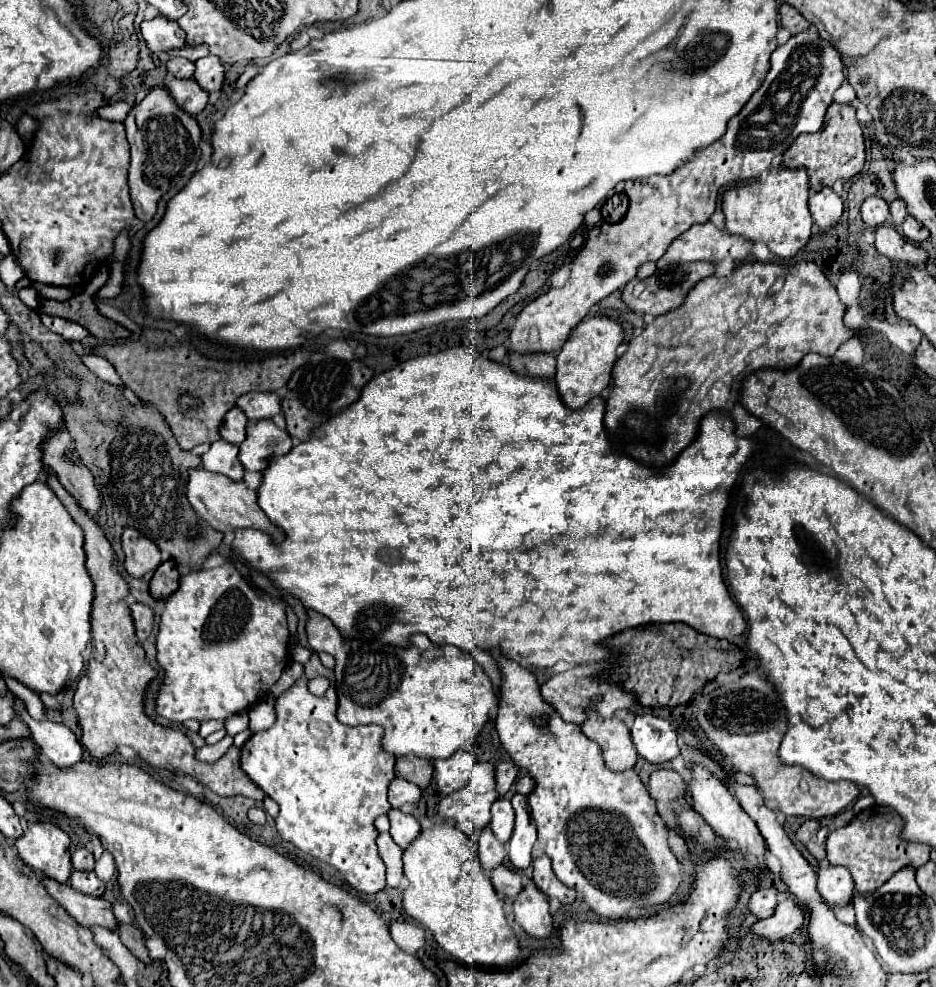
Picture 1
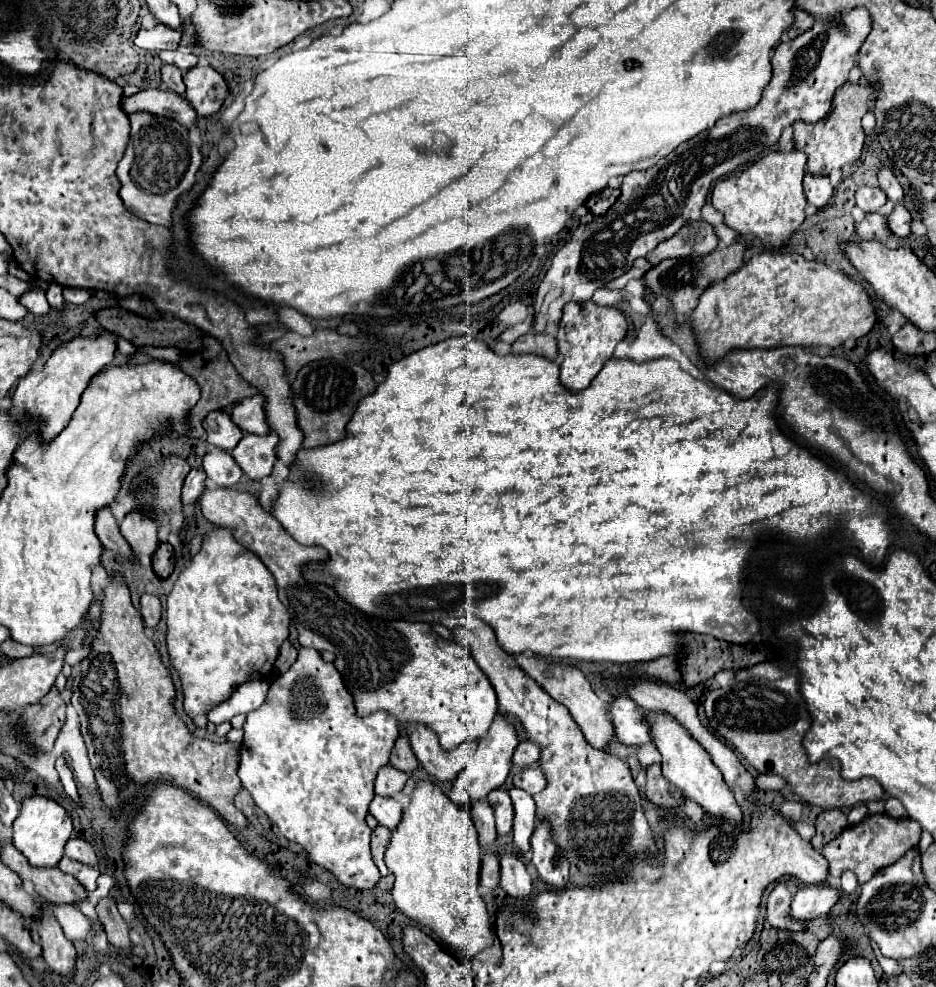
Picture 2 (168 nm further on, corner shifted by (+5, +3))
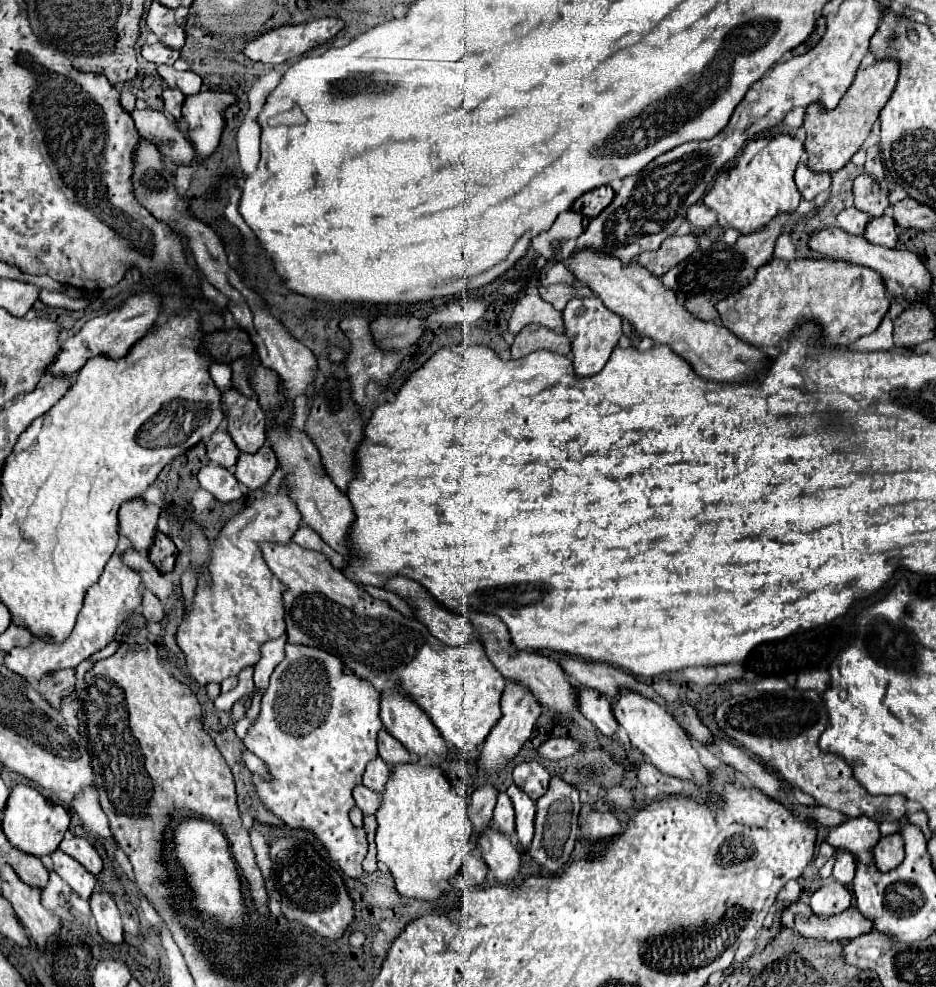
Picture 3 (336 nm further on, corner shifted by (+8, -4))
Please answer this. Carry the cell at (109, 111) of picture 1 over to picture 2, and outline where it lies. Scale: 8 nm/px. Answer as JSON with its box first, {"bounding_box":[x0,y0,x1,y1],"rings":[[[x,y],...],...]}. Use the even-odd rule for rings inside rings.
{"bounding_box":[121,88,197,128],"rings":[[[159,88],[141,90],[129,98],[123,98],[121,108],[127,114],[137,112],[137,110],[147,110],[147,112],[153,112],[159,116],[169,116],[169,118],[185,124],[187,128],[195,126],[195,122],[197,122],[197,114],[191,108],[189,100],[171,90],[159,90]]]}

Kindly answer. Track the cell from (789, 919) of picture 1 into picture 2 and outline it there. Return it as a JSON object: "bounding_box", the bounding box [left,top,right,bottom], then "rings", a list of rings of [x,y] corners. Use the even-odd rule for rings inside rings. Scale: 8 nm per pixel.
{"bounding_box":[789,886,839,920],"rings":[[[803,886],[795,892],[791,900],[789,918],[793,920],[813,920],[819,916],[829,914],[831,906],[839,900],[839,892],[831,886]]]}

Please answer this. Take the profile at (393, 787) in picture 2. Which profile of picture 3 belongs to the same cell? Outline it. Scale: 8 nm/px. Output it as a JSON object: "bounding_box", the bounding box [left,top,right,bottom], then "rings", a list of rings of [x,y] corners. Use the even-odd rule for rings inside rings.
{"bounding_box":[362,757,390,793],"rings":[[[380,757],[372,759],[362,775],[362,783],[366,787],[372,787],[372,791],[376,793],[382,793],[382,787],[386,785],[386,779],[388,779],[388,773],[390,773],[390,767],[386,763],[382,763]]]}

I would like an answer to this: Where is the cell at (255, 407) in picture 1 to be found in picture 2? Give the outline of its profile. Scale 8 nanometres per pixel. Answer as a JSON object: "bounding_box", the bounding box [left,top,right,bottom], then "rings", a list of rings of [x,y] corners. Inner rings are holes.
{"bounding_box":[227,394,269,434],"rings":[[[257,394],[253,398],[239,400],[237,404],[231,404],[227,408],[227,414],[233,418],[233,422],[249,432],[249,434],[265,434],[269,432],[267,414],[265,414],[265,396]]]}

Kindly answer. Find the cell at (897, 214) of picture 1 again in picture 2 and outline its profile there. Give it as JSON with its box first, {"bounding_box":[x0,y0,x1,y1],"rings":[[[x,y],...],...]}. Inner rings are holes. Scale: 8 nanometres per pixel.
{"bounding_box":[879,168,903,204],"rings":[[[881,168],[881,172],[879,172],[879,186],[883,188],[883,192],[887,194],[887,198],[891,202],[897,204],[897,202],[903,200],[903,188],[901,188],[901,184],[897,182],[897,178],[893,176],[893,172],[889,168]]]}

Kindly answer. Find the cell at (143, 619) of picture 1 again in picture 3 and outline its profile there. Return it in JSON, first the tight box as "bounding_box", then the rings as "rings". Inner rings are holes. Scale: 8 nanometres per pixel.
{"bounding_box":[142,589,164,621],"rings":[[[142,589],[142,615],[146,617],[146,621],[162,621],[164,619],[164,607],[160,603],[160,599],[150,591],[150,589]]]}

